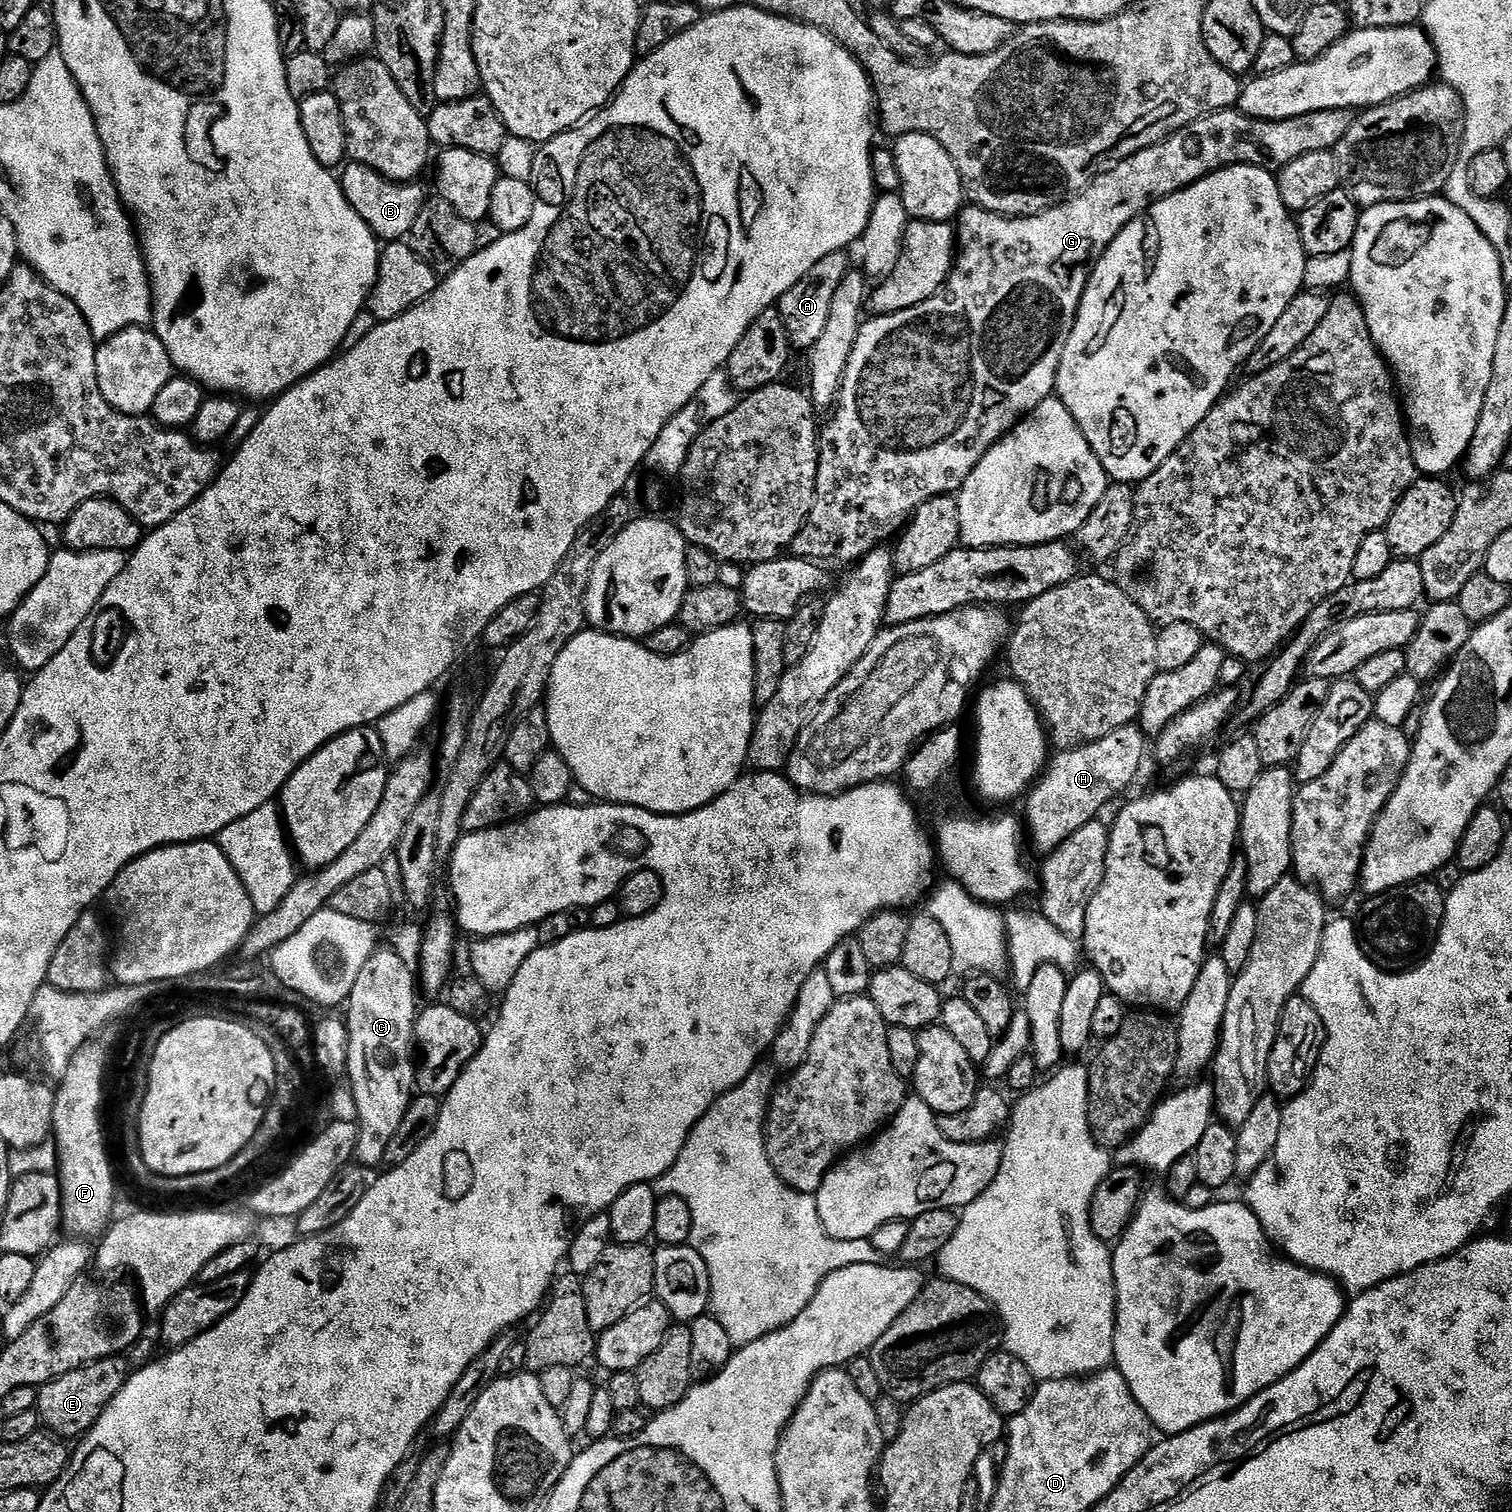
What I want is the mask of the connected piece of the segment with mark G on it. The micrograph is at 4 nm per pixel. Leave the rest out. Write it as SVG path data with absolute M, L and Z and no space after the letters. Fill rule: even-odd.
M1225 110L1212 112L1186 126L1181 132L1169 136L1162 144L1155 144L1146 150L1138 150L1121 164L1115 164L1109 172L1097 178L1086 191L1063 204L1054 206L1050 210L1040 212L1036 216L1000 216L996 212L987 212L985 208L968 206L959 213L958 221L958 251L954 267L948 274L948 281L940 291L933 294L929 300L918 306L910 306L901 312L889 316L872 316L865 319L860 325L860 333L854 342L854 350L850 354L850 362L844 371L844 380L840 384L840 394L836 398L834 411L831 413L832 421L819 429L820 438L820 465L818 478L815 479L814 506L808 515L807 522L802 530L795 536L791 551L801 559L813 559L817 562L828 562L836 558L840 562L852 564L860 560L866 553L879 547L886 535L895 535L895 520L907 521L912 513L916 512L922 502L934 496L946 496L957 493L965 484L966 478L978 466L978 462L993 448L999 440L1012 429L1017 422L1030 415L1042 401L1049 399L1055 393L1058 366L1062 362L1062 350L1066 350L1066 342L1070 330L1076 321L1078 306L1082 302L1082 294L1088 285L1090 265L1118 238L1118 234L1126 225L1141 216L1148 209L1148 205L1155 200L1166 198L1178 190L1196 184L1203 176L1211 172L1219 172L1221 168L1228 168L1231 164L1253 164L1255 168L1279 170L1285 168L1294 158L1302 158L1302 154L1315 152L1332 152L1338 142L1350 130L1354 116L1348 110L1322 110L1314 114L1302 114L1298 118L1289 120L1253 120L1239 110Z

